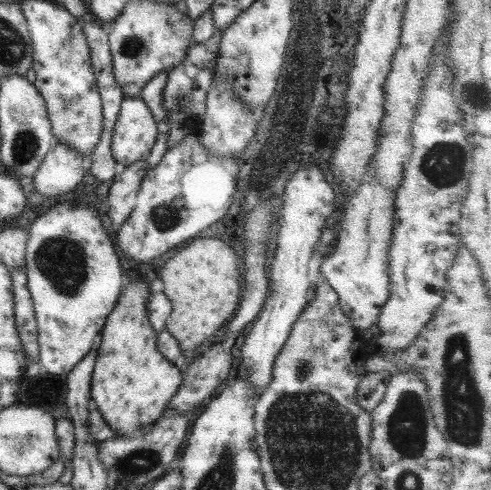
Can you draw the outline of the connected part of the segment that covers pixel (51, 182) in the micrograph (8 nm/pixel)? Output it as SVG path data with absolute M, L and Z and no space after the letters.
M55 139L33 176L34 188L43 196L70 196L78 182L86 182L87 162L74 147Z

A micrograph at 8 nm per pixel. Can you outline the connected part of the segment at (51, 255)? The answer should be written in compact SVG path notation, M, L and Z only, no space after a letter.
M92 202L56 204L38 218L30 216L27 231L25 273L37 320L39 360L46 373L68 374L96 346L100 330L118 302L122 286L120 256Z

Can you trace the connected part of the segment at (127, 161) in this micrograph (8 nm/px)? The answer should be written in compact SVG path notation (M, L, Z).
M125 96L120 112L118 112L114 131L112 131L112 156L114 160L127 167L142 157L146 158L146 153L150 152L152 145L156 143L157 136L157 122L148 105L142 99Z

